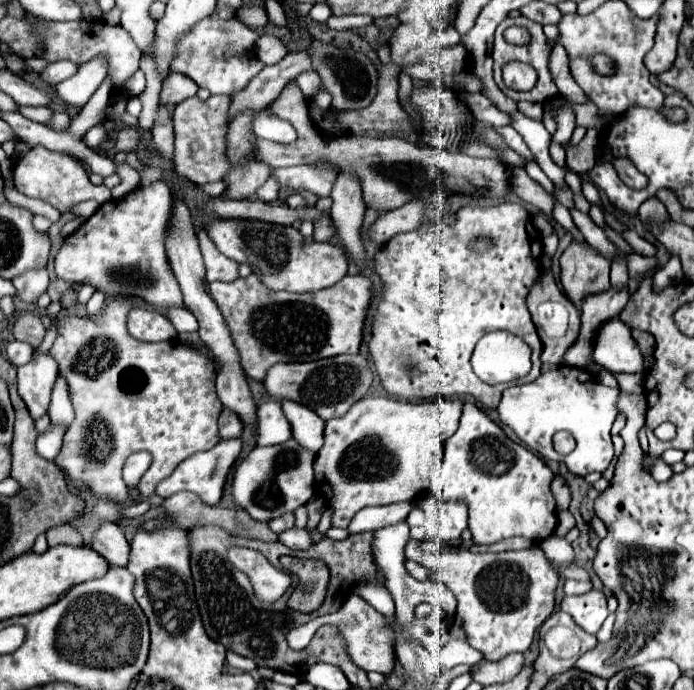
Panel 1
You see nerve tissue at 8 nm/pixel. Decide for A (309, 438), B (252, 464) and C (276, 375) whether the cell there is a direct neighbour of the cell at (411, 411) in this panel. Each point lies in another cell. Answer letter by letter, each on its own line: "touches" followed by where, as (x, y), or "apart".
A: touches (323, 437)
B: touches (313, 474)
C: touches (344, 413)

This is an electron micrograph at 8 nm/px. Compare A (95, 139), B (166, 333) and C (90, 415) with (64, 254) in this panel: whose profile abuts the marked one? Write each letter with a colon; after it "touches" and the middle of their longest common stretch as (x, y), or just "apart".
A: apart
B: touches (159, 309)
C: touches (120, 296)

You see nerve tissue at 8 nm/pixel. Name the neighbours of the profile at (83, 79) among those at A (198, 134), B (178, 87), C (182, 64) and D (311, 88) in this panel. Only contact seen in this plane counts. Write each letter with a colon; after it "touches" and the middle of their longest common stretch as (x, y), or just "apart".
A: apart
B: apart
C: apart
D: apart

